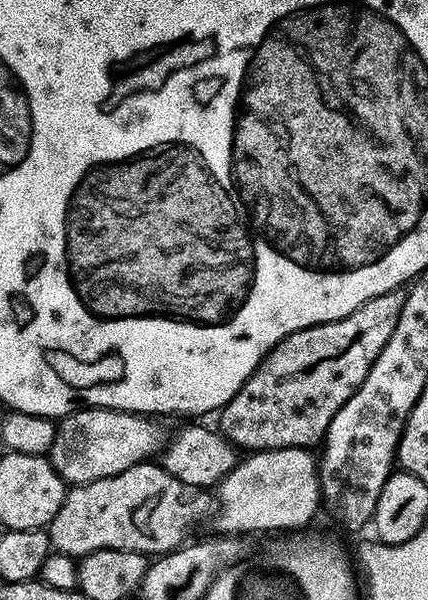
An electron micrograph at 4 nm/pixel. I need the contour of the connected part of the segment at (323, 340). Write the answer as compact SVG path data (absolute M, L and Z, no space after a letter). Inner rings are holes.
M395 288L370 298L370 302L346 314L346 318L315 324L279 340L230 403L219 409L219 431L248 454L319 445L331 419L362 386L370 366L374 366L386 342L390 342L407 297L404 288Z

